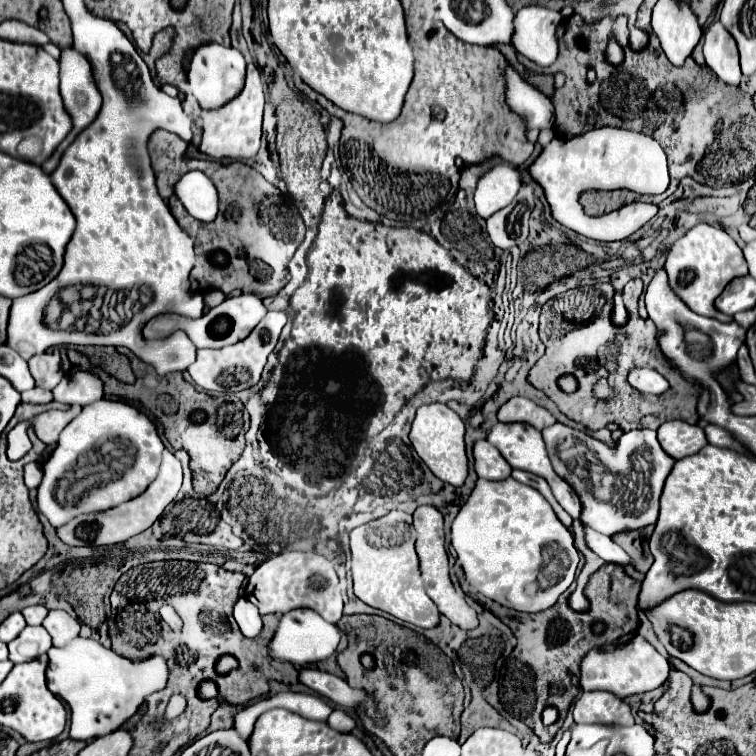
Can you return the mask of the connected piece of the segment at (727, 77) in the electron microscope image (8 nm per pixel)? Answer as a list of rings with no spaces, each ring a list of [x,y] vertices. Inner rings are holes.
[[[714,21],[704,33],[704,59],[706,65],[728,85],[740,83],[740,63],[734,37],[722,29],[720,21]]]

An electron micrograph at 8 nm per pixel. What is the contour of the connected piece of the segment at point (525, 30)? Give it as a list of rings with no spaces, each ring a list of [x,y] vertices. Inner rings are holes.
[[[539,5],[525,6],[515,13],[512,45],[530,61],[548,67],[558,55],[556,30],[562,20],[558,11]]]

